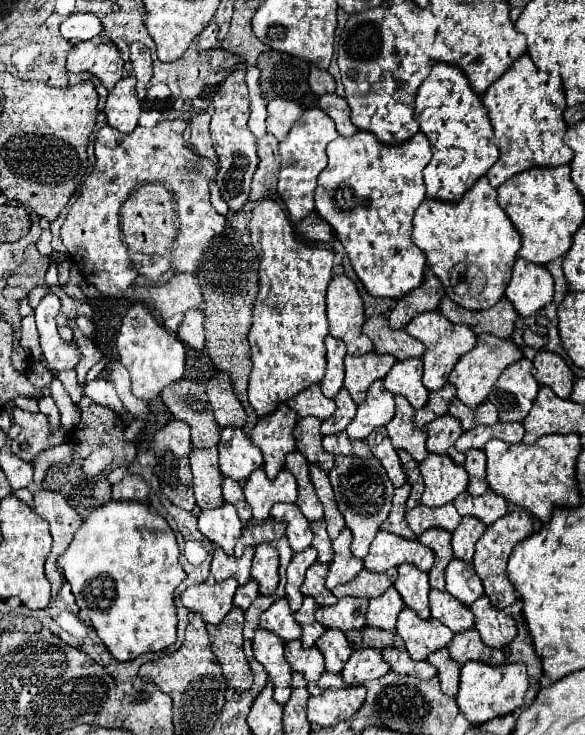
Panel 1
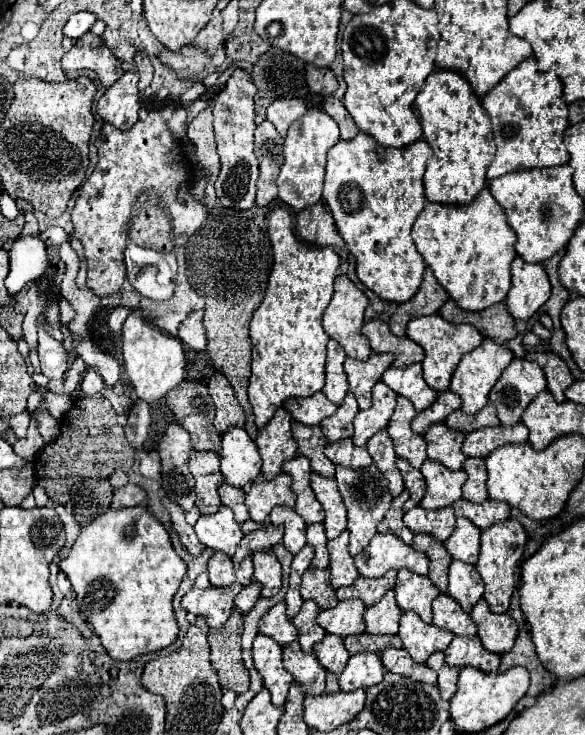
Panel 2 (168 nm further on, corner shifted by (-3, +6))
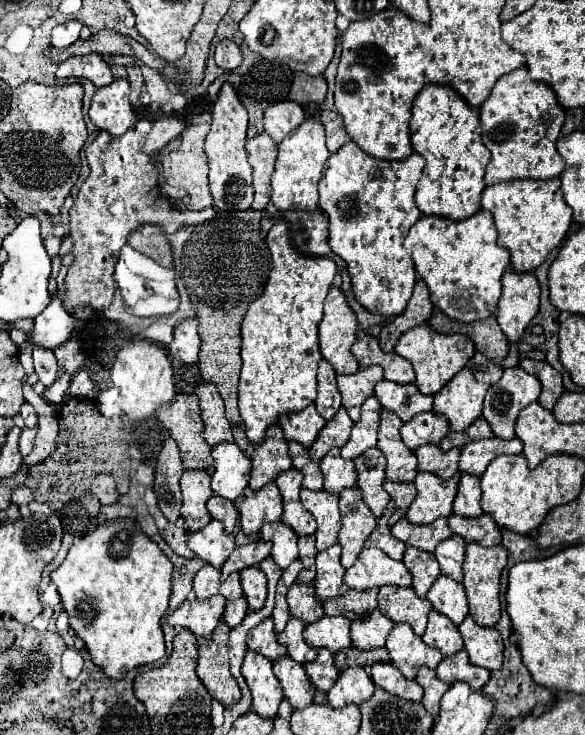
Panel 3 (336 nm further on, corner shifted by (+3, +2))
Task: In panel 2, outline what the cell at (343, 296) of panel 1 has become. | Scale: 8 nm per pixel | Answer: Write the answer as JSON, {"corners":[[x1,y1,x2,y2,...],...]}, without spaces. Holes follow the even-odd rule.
{"corners":[[338,276,334,282,334,296,328,304,328,308,324,310,324,330,330,338,336,338,336,342,344,348,348,358,354,360,368,360,370,356,370,344,366,340,366,336,362,336,362,326,364,326,364,310,366,310,368,298,358,290,358,286,354,282,350,282,348,276]]}

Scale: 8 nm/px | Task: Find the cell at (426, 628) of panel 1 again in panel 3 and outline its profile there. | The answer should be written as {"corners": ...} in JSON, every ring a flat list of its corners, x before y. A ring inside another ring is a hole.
{"corners":[[396,624,388,634,386,648,390,652,390,662,396,664,404,676,414,678,420,666,436,668,444,658,434,646,426,646,418,634,414,634,410,624]]}

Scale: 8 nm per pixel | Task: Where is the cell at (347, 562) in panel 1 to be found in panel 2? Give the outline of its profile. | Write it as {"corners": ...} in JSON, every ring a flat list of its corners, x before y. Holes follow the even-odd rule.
{"corners":[[344,530,338,538,328,542,328,552,330,552,330,582,332,588,342,588,342,586,352,586,354,580,358,578,358,570,354,566,354,558,348,554,348,532]]}

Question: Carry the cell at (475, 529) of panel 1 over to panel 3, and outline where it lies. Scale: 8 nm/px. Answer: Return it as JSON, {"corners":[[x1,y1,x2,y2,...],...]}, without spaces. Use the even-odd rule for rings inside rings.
{"corners":[[452,534,450,538,446,538,444,542,438,544,438,548,434,550,434,556,440,564,442,574,452,576,454,580,462,580,464,572,462,572,462,564,464,564,464,552,466,552,466,540,462,540,462,536]]}

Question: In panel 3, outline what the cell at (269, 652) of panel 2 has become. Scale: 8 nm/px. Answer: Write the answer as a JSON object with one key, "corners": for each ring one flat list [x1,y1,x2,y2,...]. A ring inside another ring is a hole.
{"corners":[[248,650,242,664,242,676,252,690,252,710,262,718,274,718,284,696,278,678,272,674,272,662]]}

